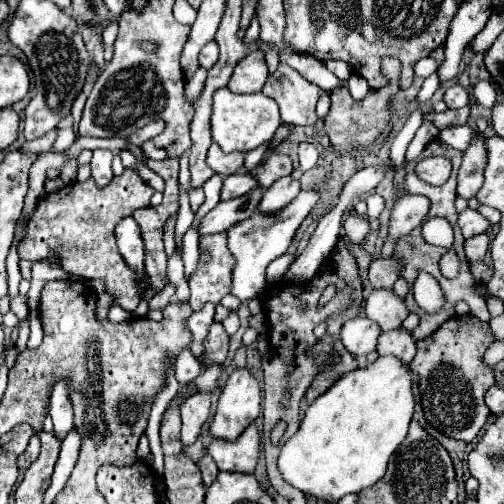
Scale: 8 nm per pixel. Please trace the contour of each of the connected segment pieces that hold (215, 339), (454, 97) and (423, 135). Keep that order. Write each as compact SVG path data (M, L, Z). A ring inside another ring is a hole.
M218 321L212 323L210 335L208 335L204 347L206 347L204 367L212 365L212 363L224 363L224 359L228 355L228 335L226 335L222 323L218 323Z
M452 85L444 93L444 103L448 105L448 109L460 109L468 105L468 91L460 85Z
M424 121L424 123L420 125L420 129L416 131L416 135L414 135L414 139L412 139L412 143L410 143L408 151L406 151L406 161L418 159L420 153L424 151L424 147L426 147L432 139L436 139L438 133L440 133L440 131L434 127L434 123Z

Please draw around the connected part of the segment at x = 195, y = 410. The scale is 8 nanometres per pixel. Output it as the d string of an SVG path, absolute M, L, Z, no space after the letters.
M202 391L186 399L180 407L182 417L182 443L192 445L200 435L202 425L208 421L210 415L210 393Z

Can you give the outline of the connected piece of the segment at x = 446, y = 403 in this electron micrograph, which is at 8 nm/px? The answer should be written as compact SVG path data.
M464 315L452 317L430 337L418 341L418 353L410 363L410 369L418 375L418 389L422 397L422 409L428 423L440 433L470 443L490 417L490 409L484 403L484 393L494 385L494 371L482 363L484 351L492 343L488 323Z

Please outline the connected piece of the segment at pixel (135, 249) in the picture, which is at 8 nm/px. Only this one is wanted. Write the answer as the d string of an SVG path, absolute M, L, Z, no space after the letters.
M132 217L120 219L114 235L116 235L116 245L122 253L122 257L126 259L126 263L136 273L144 273L144 243L142 243L136 221Z

